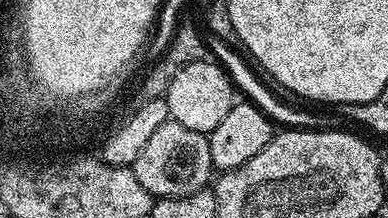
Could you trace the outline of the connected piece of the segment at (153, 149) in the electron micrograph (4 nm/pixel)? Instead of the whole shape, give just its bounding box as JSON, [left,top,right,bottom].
[132,120,215,198]

